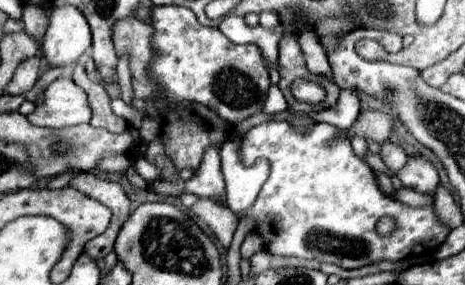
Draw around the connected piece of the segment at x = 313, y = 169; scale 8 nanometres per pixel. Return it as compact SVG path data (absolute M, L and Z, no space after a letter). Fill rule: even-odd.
M264 122L250 128L240 144L240 158L246 166L252 166L258 158L266 158L270 164L270 178L262 186L254 206L244 214L256 220L256 230L264 240L264 248L276 256L298 256L318 262L330 262L342 268L360 268L380 260L402 260L408 256L424 256L438 248L446 236L448 228L436 220L434 208L412 208L402 202L384 196L378 190L374 172L370 166L356 158L348 140L334 140L338 128L332 124L316 124L308 134L296 132L288 122ZM380 216L394 216L396 230L390 236L376 234L376 222Z

